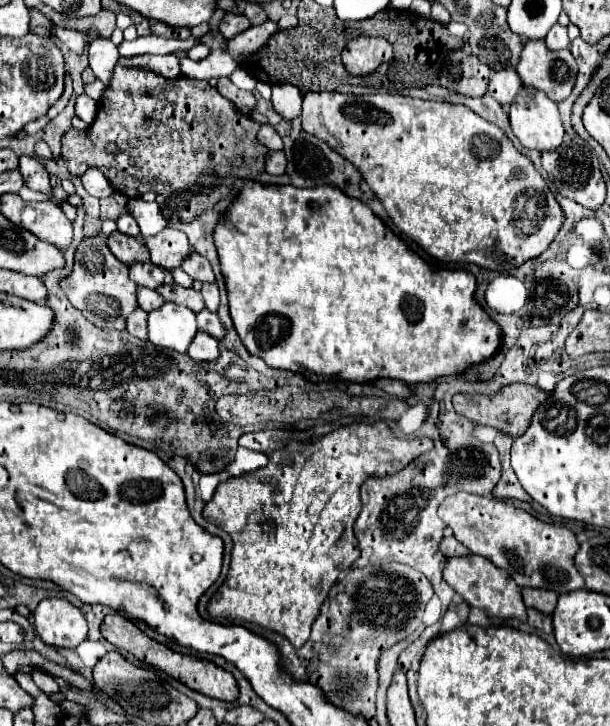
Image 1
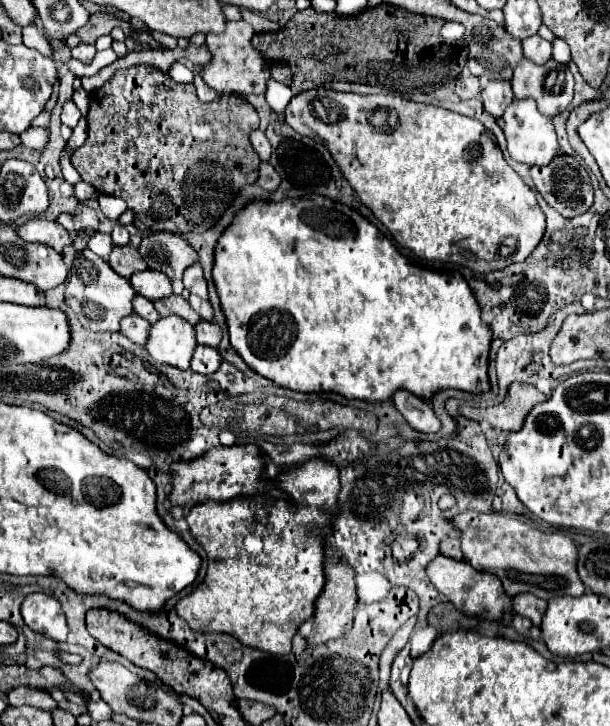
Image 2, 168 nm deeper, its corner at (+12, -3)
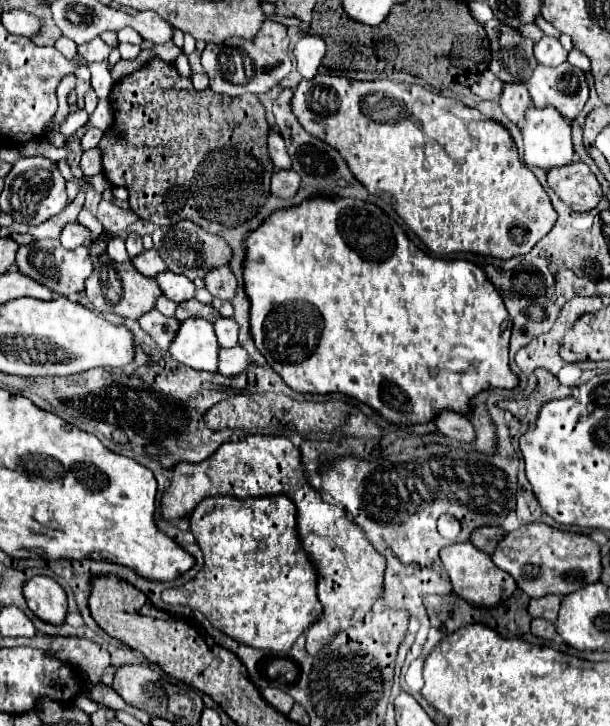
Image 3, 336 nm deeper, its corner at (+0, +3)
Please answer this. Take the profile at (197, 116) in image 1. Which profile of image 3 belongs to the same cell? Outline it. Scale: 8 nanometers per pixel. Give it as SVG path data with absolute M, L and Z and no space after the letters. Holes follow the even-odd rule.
M154 58L140 70L118 80L108 102L114 112L114 124L98 144L98 150L102 152L102 170L112 186L124 186L130 192L128 202L142 220L170 226L188 218L200 228L218 234L224 228L236 226L244 218L252 218L266 202L274 164L266 148L268 122L264 106L256 94L244 94L236 100L212 94L212 90L196 92L190 78L182 76L174 64ZM222 192L256 192L256 200L242 196L224 200Z

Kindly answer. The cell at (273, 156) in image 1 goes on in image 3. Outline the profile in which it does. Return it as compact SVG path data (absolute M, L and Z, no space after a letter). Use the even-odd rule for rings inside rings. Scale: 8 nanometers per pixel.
M276 170L272 176L272 194L292 198L300 188L300 176L294 170Z

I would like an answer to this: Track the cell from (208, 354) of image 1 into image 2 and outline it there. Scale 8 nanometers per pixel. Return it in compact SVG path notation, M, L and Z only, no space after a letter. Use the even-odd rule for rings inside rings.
M196 346L196 352L192 356L192 370L198 374L212 374L220 368L222 364L222 356L218 354L216 348L208 348L208 346Z

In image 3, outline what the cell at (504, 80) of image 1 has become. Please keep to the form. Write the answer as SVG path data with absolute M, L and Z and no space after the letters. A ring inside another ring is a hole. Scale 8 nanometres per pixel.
M506 84L500 96L500 106L502 112L514 122L514 124L522 124L524 120L524 110L532 104L530 94L526 90L524 84Z

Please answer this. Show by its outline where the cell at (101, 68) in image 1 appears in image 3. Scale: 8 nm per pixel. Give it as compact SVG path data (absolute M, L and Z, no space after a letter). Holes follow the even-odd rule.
M94 38L94 40L86 42L86 44L80 44L78 54L84 54L84 58L88 58L88 62L100 62L100 60L108 58L110 46L104 44L100 38Z

